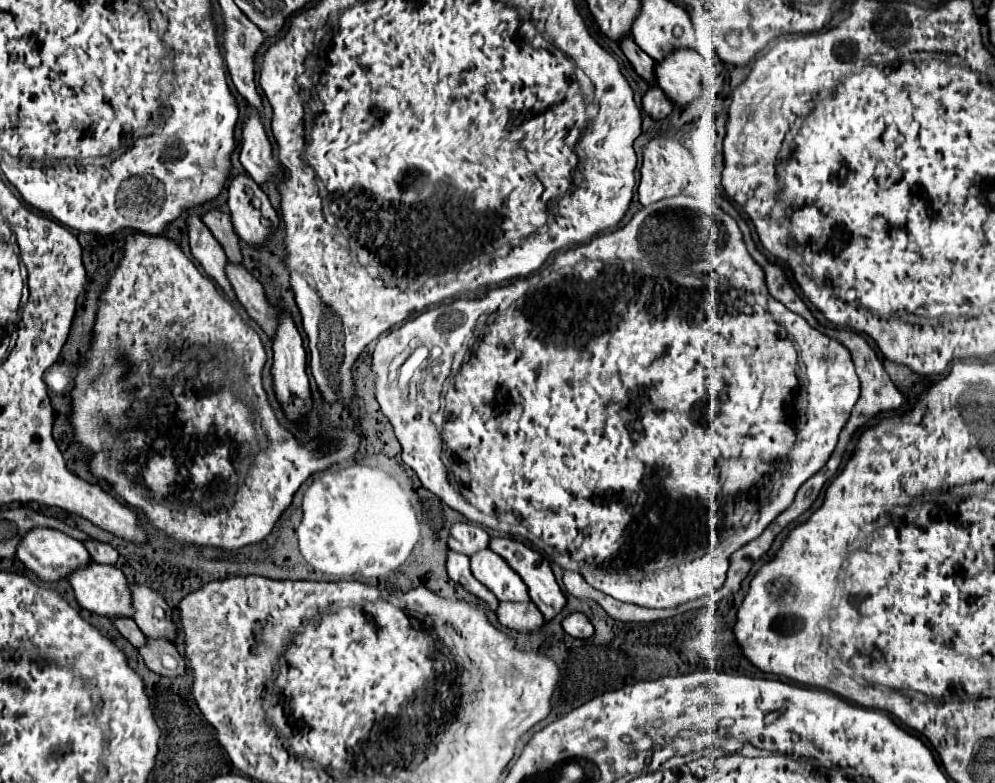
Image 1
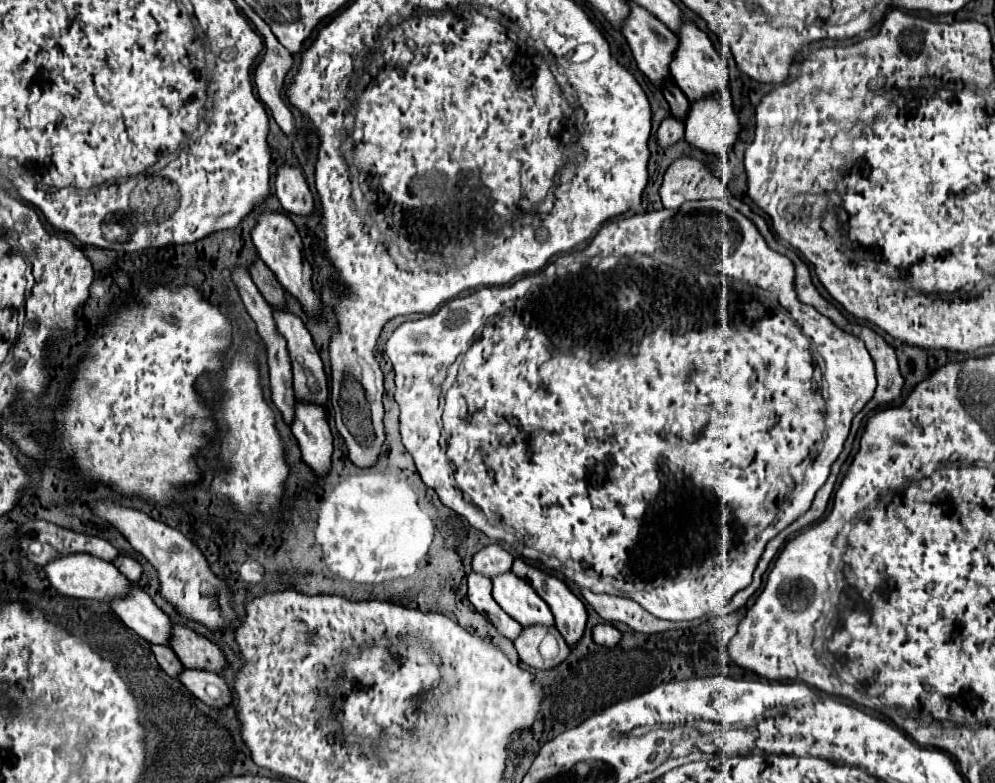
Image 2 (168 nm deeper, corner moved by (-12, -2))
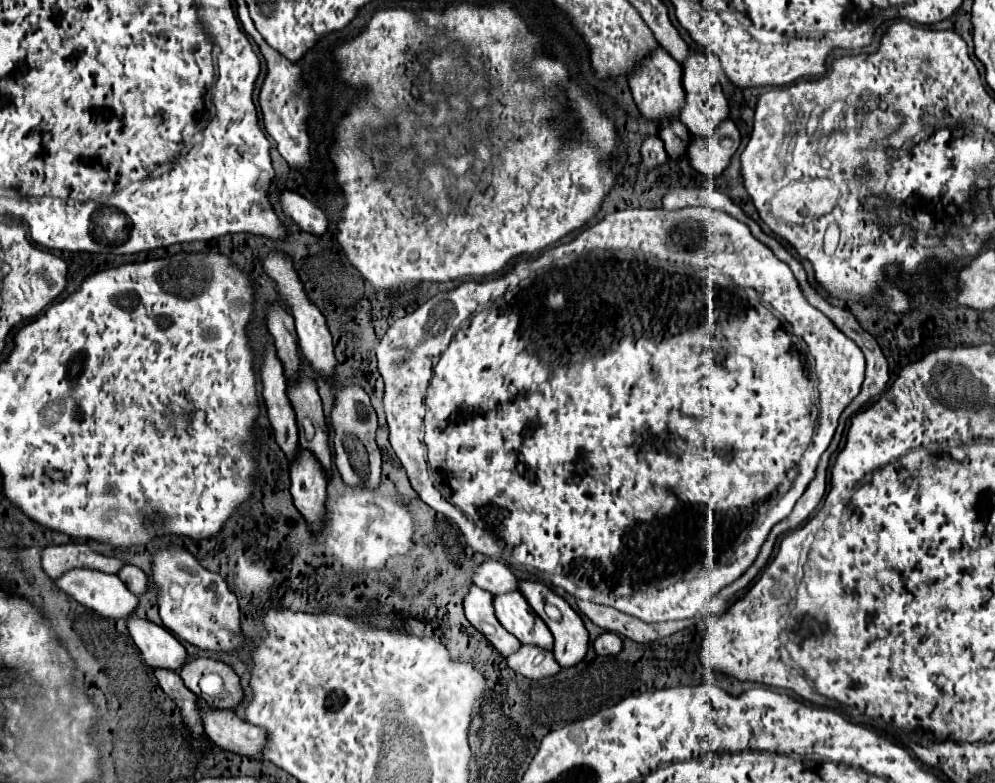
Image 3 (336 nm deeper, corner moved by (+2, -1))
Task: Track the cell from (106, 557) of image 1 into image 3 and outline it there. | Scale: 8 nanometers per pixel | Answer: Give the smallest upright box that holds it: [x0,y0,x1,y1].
[118,564,148,596]

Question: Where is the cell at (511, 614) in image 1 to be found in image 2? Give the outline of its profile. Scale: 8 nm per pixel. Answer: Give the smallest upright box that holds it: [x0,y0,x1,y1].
[514,625,570,669]

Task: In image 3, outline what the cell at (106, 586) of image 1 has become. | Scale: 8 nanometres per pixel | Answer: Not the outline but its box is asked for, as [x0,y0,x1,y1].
[128,616,188,672]

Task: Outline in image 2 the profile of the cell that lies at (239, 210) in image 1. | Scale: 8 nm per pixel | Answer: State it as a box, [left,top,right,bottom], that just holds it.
[250,211,320,315]

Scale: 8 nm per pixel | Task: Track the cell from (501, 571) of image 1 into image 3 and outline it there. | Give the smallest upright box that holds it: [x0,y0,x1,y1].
[494,592,554,650]

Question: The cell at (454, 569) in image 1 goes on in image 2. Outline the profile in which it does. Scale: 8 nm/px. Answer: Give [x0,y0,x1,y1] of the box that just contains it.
[468,571,522,641]

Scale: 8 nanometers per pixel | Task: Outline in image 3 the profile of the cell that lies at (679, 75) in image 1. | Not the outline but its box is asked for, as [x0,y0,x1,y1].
[688,122,740,178]

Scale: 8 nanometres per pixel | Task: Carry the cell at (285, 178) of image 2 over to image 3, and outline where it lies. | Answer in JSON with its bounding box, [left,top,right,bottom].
[276,190,328,236]

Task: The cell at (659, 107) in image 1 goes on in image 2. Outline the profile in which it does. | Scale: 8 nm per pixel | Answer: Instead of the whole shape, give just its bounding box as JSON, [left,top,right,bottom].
[656,115,684,147]

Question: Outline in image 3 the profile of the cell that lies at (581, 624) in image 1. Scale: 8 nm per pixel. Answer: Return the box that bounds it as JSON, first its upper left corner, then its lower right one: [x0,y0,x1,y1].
[594,632,622,656]

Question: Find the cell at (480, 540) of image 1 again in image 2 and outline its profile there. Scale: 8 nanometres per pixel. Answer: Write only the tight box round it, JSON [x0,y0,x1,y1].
[472,543,514,577]

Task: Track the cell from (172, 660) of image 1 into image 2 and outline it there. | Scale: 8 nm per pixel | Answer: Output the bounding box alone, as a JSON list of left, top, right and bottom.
[178,667,232,709]

